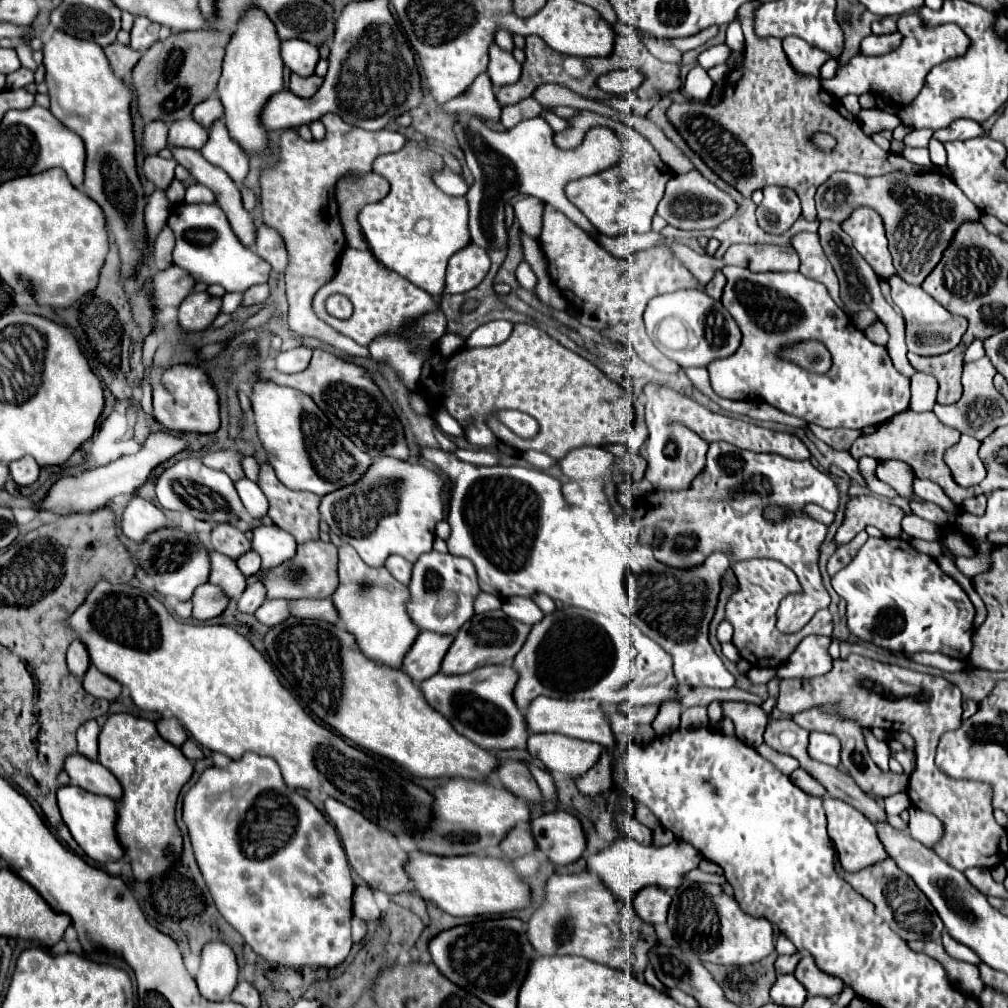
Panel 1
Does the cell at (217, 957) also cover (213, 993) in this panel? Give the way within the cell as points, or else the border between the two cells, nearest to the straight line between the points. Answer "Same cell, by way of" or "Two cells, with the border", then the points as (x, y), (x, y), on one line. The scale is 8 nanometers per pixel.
Same cell, by way of (212, 976)

